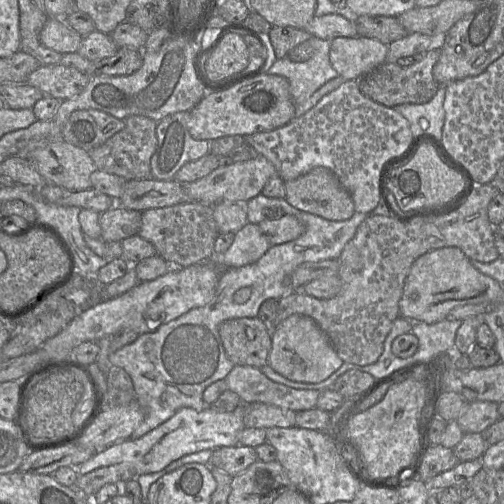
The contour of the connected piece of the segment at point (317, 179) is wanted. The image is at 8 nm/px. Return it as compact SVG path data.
M315 167L309 172L285 182L285 200L298 210L302 210L327 220L350 219L355 212L350 193L341 185L335 174L325 167Z

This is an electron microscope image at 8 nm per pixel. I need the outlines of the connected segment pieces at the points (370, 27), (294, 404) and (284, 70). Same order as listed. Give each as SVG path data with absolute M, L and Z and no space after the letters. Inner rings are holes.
M362 15L354 17L358 36L377 39L389 45L408 35L397 17Z
M235 365L225 378L227 389L235 392L242 403L260 402L295 412L316 408L320 391L300 390L276 383L260 368Z
M311 37L308 42L314 48L310 59L293 62L287 57L279 58L267 71L267 74L279 75L288 80L295 106L303 103L326 82L338 76L329 58L331 40Z

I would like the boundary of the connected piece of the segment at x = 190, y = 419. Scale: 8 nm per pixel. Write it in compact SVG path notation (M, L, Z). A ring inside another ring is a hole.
M240 404L231 412L217 412L210 406L200 412L183 407L167 421L138 439L126 439L98 451L92 458L76 469L77 477L95 469L119 463L130 463L137 475L158 472L171 462L195 452L216 449L223 446L236 446L238 433L245 428L243 423L244 407Z

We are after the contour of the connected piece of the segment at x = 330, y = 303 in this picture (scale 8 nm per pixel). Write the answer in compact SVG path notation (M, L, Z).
M491 184L478 185L466 202L456 211L438 217L415 218L409 223L401 223L391 217L370 214L357 228L355 236L345 245L339 258L337 276L341 280L340 292L329 299L319 299L295 291L278 300L278 309L270 325L270 331L293 314L308 316L327 335L338 356L345 363L360 366L375 363L383 352L383 344L391 330L394 320L399 316L399 300L402 296L404 282L413 262L421 255L448 246L461 249L470 259L483 263L490 263L500 257L494 242L494 226L488 219L488 205L500 193Z

